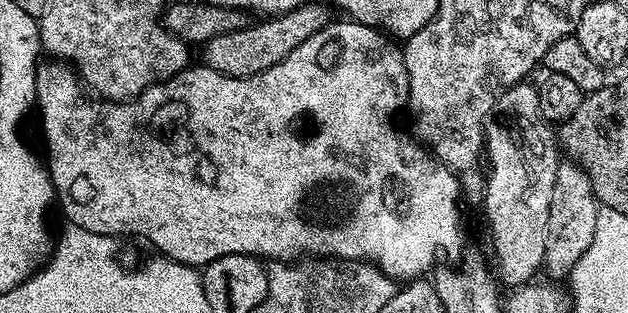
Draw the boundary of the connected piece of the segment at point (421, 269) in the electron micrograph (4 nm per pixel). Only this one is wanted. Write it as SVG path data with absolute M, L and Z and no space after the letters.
M335 19L321 31L317 31L317 35L313 35L313 39L305 39L305 43L301 43L301 47L289 51L289 55L285 55L285 59L281 59L281 63L269 67L269 71L261 71L252 77L230 77L221 71L213 71L205 64L195 63L186 69L182 69L180 73L173 75L168 81L158 81L155 85L151 85L141 96L122 103L96 99L94 96L88 95L85 92L85 86L79 74L75 72L74 68L72 68L68 62L58 59L40 60L35 71L37 110L39 109L39 117L43 120L43 137L47 140L47 157L51 160L51 165L49 164L51 184L54 192L57 194L57 201L63 204L63 213L68 217L66 220L70 222L70 224L81 227L85 231L96 233L108 239L120 239L119 237L144 237L144 239L155 248L155 251L158 251L162 256L168 257L171 261L192 267L205 266L209 264L210 261L215 261L225 255L249 255L250 257L258 257L260 259L275 257L271 259L279 263L295 263L310 255L315 259L367 262L375 265L384 275L399 283L410 283L427 275L427 272L430 274L432 270L436 268L435 256L438 255L439 249L443 253L455 253L463 245L463 233L459 230L459 181L455 178L458 176L456 176L452 170L448 169L446 165L442 165L440 161L435 160L434 156L432 156L406 128L404 128L405 130L399 129L398 123L395 122L395 116L397 116L399 112L401 114L404 112L407 103L409 79L405 71L402 52L400 52L398 48L394 49L390 43L392 44L380 30L369 27L368 25L363 25L360 21Z

